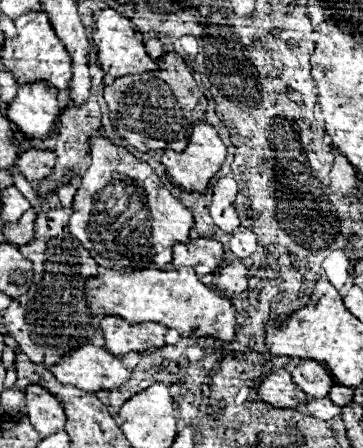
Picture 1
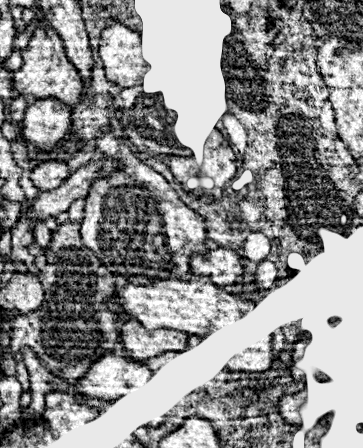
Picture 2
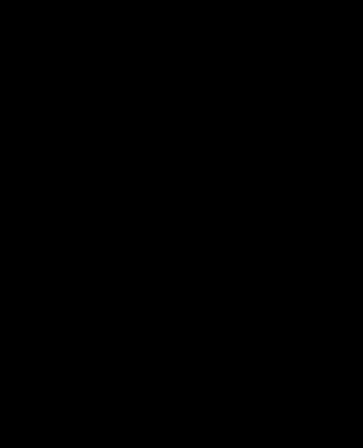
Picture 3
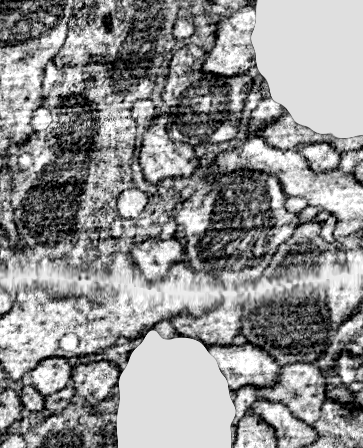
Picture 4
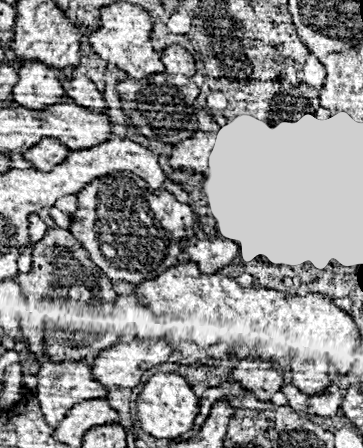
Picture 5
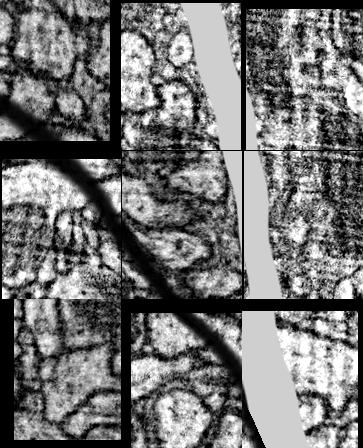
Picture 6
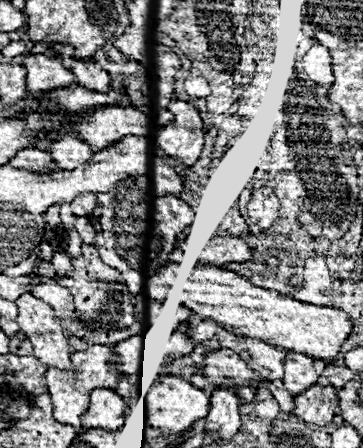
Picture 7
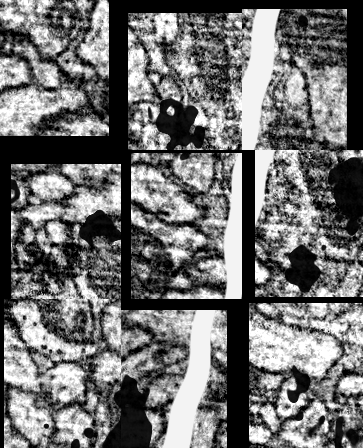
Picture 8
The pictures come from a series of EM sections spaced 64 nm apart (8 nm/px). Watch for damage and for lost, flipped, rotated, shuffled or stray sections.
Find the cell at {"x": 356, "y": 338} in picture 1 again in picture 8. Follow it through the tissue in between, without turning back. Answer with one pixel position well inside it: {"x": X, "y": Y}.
{"x": 178, "y": 322}

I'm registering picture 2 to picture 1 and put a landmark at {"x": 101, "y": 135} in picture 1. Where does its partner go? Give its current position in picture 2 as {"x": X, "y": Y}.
{"x": 107, "y": 145}

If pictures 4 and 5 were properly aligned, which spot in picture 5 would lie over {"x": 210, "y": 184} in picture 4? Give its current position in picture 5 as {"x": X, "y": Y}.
{"x": 153, "y": 183}

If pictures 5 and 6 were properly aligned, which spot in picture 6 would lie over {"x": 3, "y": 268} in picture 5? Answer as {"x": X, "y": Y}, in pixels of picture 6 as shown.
{"x": 19, "y": 276}

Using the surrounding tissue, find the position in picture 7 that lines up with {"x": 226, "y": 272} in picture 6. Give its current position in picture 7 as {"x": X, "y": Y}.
{"x": 221, "y": 244}

